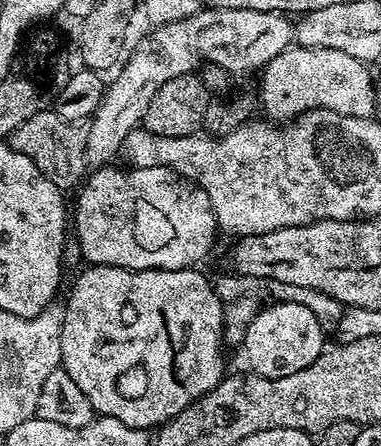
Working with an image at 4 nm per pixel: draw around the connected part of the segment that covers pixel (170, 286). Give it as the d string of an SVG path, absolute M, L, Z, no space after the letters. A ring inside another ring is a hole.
M89 264L76 277L72 290L68 293L68 302L62 305L64 322L62 323L62 355L61 366L78 383L78 391L90 399L93 410L99 416L113 417L126 427L135 429L155 430L165 425L174 415L186 411L190 403L194 403L202 395L206 395L226 375L224 369L224 353L220 350L224 336L224 310L226 305L220 301L213 289L213 282L199 273L199 268L189 267L186 269L123 269L117 265L94 265Z

